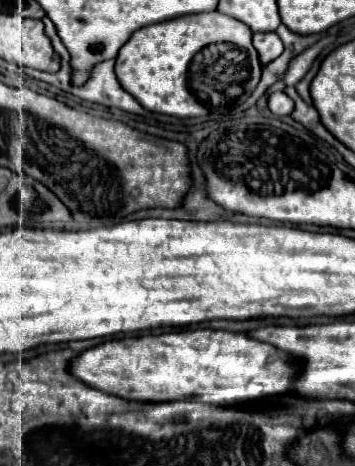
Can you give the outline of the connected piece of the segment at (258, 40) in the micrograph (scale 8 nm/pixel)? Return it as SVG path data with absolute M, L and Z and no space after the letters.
M269 31L269 33L253 33L253 45L259 53L259 59L261 63L269 63L273 59L277 59L283 51L283 43L281 39L277 37L275 31Z

